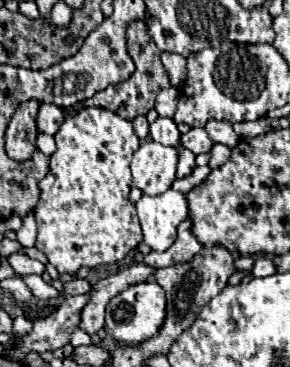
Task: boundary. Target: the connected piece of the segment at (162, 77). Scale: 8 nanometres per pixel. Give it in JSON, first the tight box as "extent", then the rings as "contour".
{"extent":[78,20,170,120],"contour":[[[136,20],[134,24],[130,24],[128,32],[126,32],[126,38],[128,38],[128,50],[130,50],[130,56],[136,64],[136,72],[124,80],[122,84],[116,84],[116,86],[110,86],[98,94],[94,94],[94,98],[90,100],[84,100],[80,102],[78,106],[98,106],[98,108],[110,108],[112,112],[120,114],[122,118],[126,120],[134,120],[138,114],[148,114],[148,110],[154,108],[154,100],[156,100],[156,94],[164,88],[170,88],[170,78],[160,62],[160,48],[154,44],[154,40],[150,38],[148,34],[148,26],[146,22],[142,20]]]}

